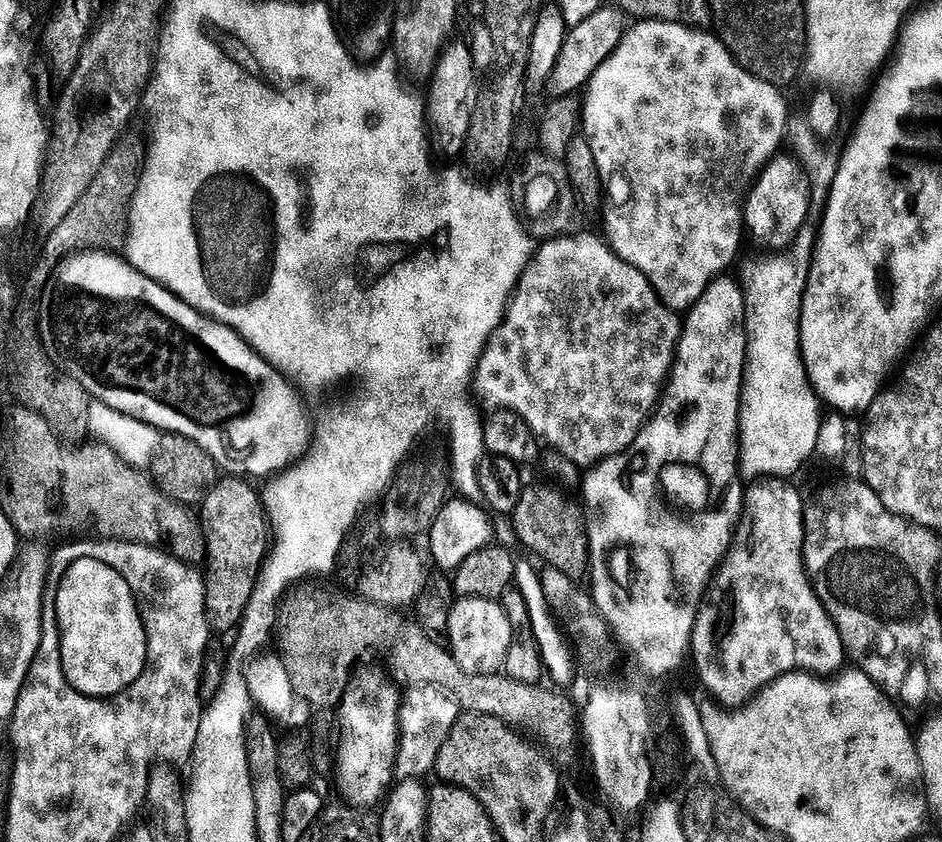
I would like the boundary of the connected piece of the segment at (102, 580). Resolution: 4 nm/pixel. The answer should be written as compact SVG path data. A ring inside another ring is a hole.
M76 558L71 563L74 565L76 580L82 584L82 594L96 604L96 608L100 610L98 618L104 620L54 620L55 627L60 631L58 657L68 684L75 691L87 696L116 698L112 696L118 695L119 692L128 692L132 683L145 673L150 664L147 630L144 627L142 611L140 612L139 606L136 605L137 593L115 567L102 561Z

